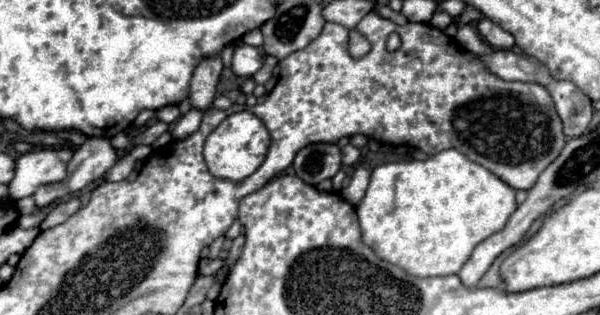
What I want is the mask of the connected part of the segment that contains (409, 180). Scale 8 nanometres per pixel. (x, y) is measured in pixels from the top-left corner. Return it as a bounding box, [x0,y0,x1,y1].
[355,148,515,276]

